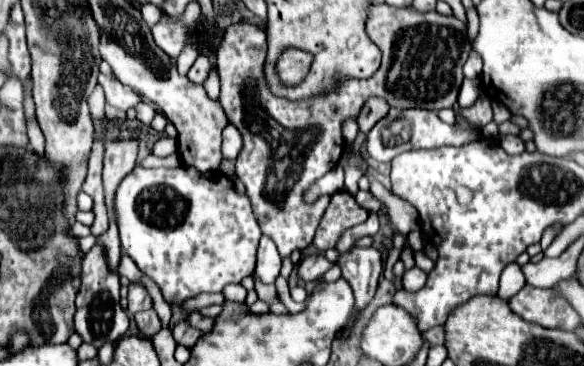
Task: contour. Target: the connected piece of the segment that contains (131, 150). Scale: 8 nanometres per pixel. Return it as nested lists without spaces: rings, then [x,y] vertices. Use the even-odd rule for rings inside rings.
[[[138,139],[104,141],[104,193],[108,211],[112,211],[112,197],[120,181],[136,167]]]

